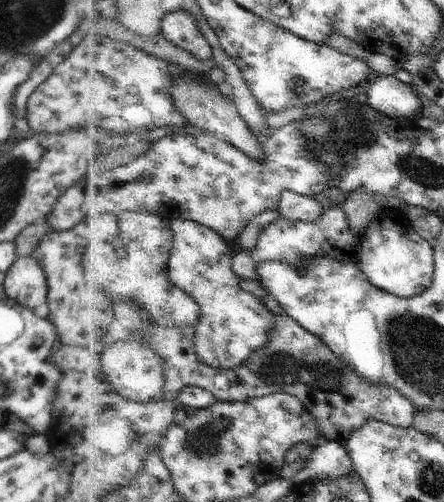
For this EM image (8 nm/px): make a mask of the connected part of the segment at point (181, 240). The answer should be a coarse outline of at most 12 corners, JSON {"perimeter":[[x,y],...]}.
{"perimeter":[[175,219],[171,280],[202,310],[195,349],[240,367],[275,316],[241,288],[228,238]]}

